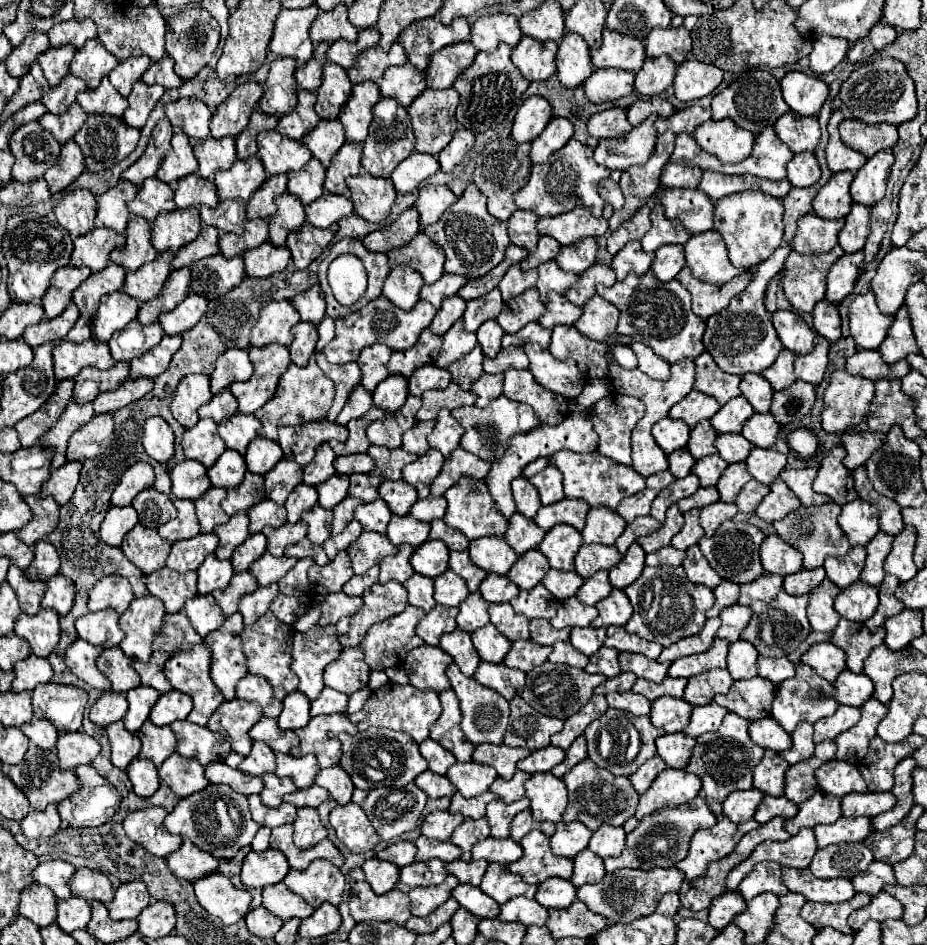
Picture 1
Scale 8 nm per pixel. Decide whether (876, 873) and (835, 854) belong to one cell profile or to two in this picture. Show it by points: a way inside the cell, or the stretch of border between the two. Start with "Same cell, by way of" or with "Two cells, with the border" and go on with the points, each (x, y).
Two cells, with the border (851, 880), (858, 873), (865, 871), (868, 868), (868, 865), (871, 865), (872, 861), (874, 860)

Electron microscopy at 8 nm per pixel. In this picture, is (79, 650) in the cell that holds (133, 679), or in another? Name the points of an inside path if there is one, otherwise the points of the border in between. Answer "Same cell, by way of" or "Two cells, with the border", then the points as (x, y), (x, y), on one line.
Two cells, with the border (104, 649), (103, 653), (98, 657), (96, 665), (98, 666), (98, 669), (110, 680), (111, 690)

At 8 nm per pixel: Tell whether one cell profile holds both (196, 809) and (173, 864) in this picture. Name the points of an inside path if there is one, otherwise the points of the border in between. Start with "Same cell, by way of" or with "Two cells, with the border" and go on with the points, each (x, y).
Two cells, with the border (184, 839), (192, 841), (198, 849), (213, 854), (219, 860)

